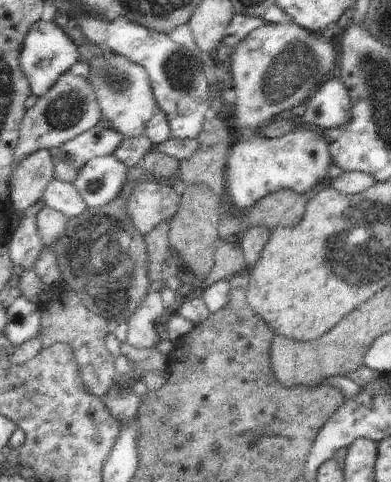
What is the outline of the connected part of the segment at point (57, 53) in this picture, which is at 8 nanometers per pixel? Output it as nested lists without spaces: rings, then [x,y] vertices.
[[[40,19],[30,26],[30,30],[22,42],[18,62],[20,62],[20,68],[29,82],[32,94],[39,97],[46,94],[46,91],[54,86],[54,82],[62,74],[68,72],[72,68],[72,64],[80,59],[76,44],[62,31],[62,28],[54,21]]]

